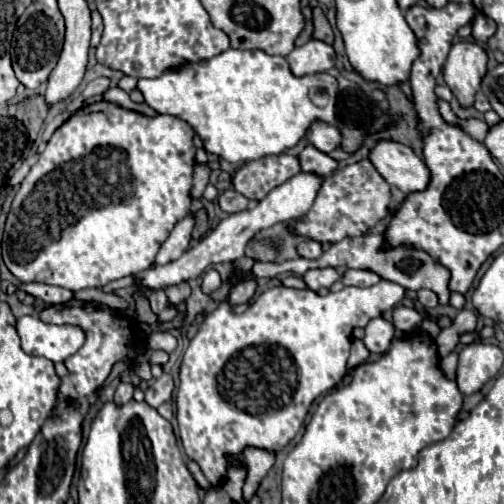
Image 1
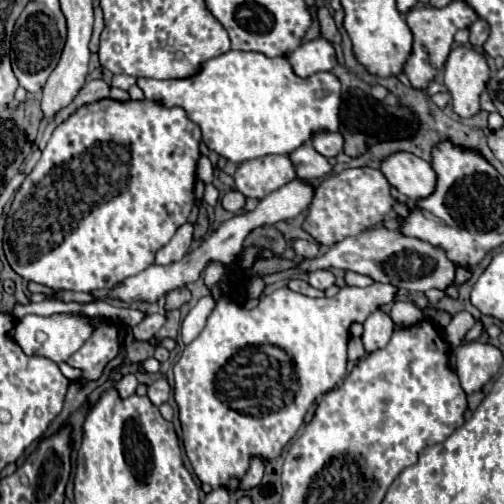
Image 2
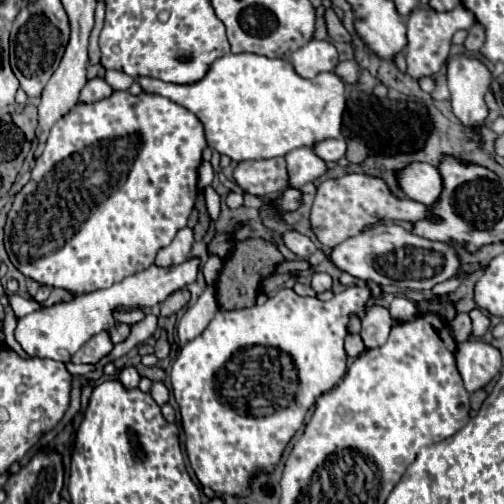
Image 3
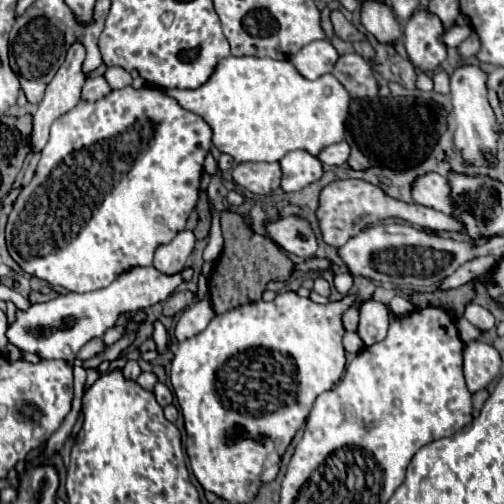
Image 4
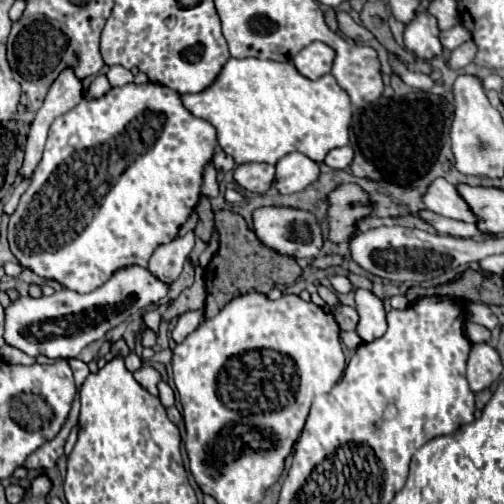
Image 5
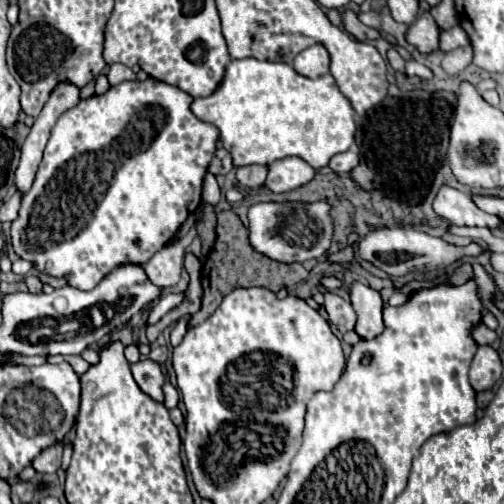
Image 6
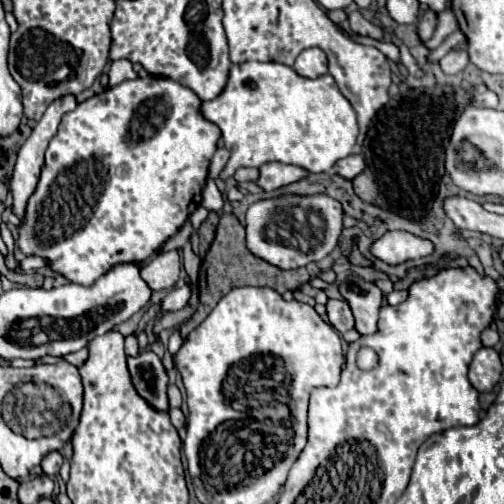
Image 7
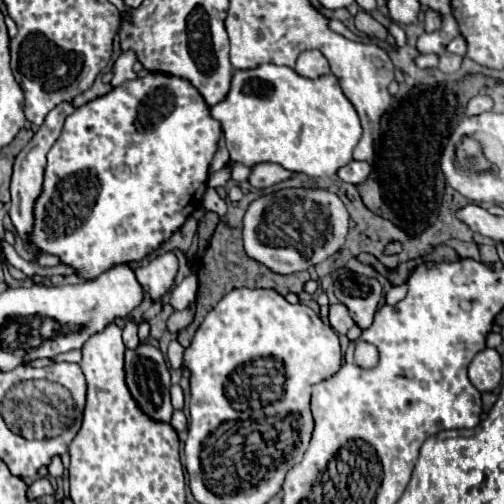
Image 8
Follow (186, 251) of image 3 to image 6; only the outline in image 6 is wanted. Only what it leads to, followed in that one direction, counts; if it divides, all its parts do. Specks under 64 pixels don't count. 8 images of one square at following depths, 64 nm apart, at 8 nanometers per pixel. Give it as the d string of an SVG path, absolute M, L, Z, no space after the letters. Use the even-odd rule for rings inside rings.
M194 226L184 238L178 238L176 242L164 246L162 250L158 250L154 254L154 258L150 258L146 262L144 272L148 274L148 278L156 286L160 286L160 288L174 286L180 280L180 272L182 272L182 266L184 266L186 248L192 244L192 240L194 240L196 235L197 230Z

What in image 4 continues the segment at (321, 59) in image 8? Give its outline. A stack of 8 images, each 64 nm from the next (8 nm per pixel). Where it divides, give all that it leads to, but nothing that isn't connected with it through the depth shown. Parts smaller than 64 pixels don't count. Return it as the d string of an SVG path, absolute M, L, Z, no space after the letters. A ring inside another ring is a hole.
M314 40L308 46L304 46L298 54L294 54L292 64L304 78L316 80L322 74L332 72L336 60L338 52L328 40Z

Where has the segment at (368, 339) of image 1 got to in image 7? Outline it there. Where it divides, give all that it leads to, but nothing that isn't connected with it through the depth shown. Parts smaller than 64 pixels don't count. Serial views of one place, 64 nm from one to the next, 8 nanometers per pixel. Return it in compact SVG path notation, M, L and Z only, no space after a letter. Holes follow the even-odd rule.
M348 276L340 284L340 294L350 304L356 318L356 330L362 336L374 334L378 330L378 312L382 304L382 292L376 284Z

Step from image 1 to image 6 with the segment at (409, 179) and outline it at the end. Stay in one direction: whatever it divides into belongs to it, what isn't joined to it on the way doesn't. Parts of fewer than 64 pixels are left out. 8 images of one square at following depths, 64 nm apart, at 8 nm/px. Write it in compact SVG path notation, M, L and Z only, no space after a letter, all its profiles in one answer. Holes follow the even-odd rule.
M440 186L432 208L438 216L446 218L452 224L464 226L486 226L486 228L502 228L502 222L496 216L490 216L476 208L476 204L456 188Z

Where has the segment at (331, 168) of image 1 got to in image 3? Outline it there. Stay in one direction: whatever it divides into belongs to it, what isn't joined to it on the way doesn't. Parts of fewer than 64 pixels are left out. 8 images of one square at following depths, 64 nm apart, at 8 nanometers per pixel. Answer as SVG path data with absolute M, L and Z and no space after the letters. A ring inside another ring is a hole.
M296 148L286 156L290 186L302 188L306 182L320 178L328 168L326 162L312 148Z

